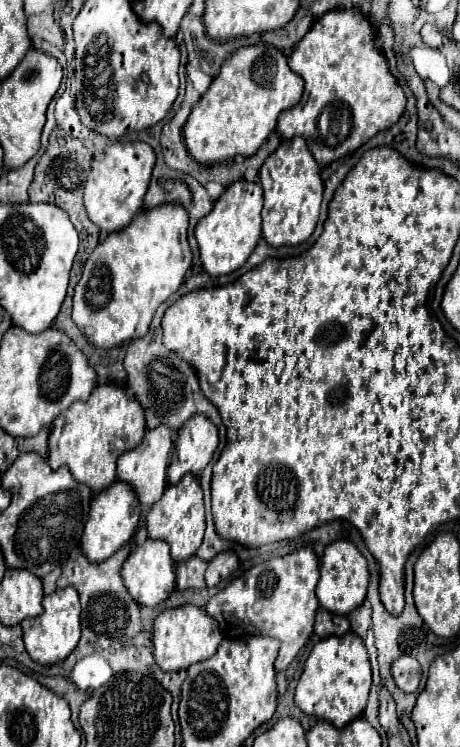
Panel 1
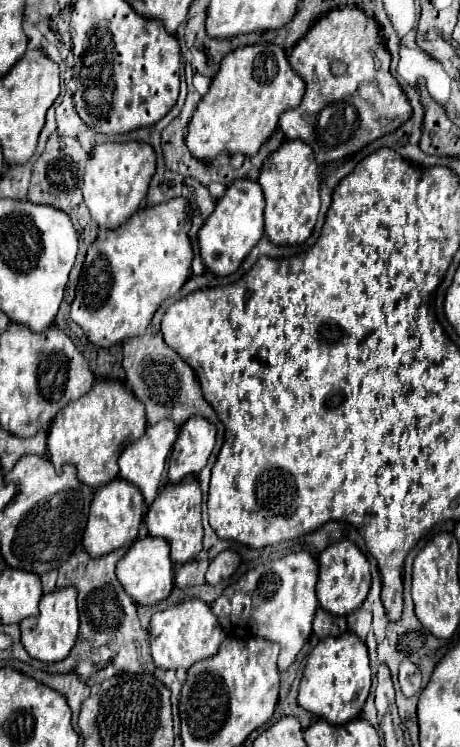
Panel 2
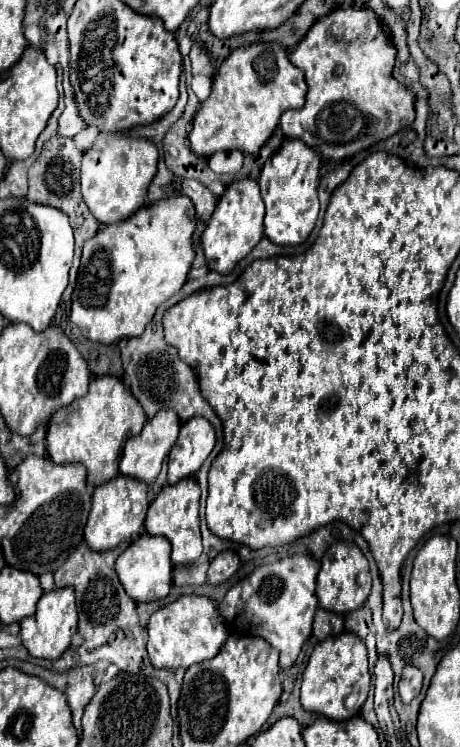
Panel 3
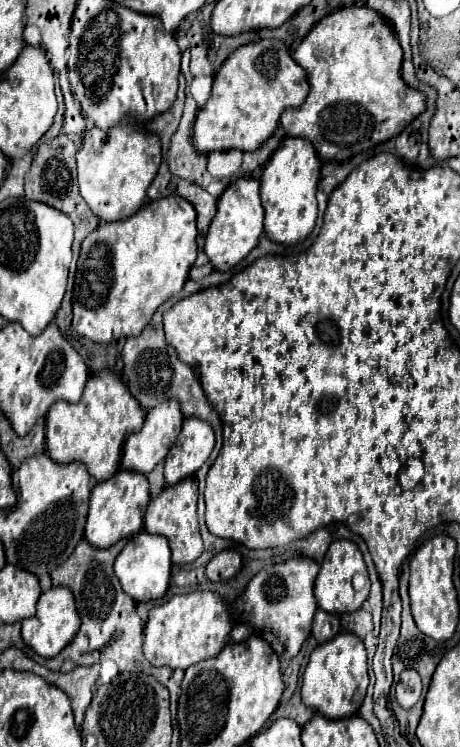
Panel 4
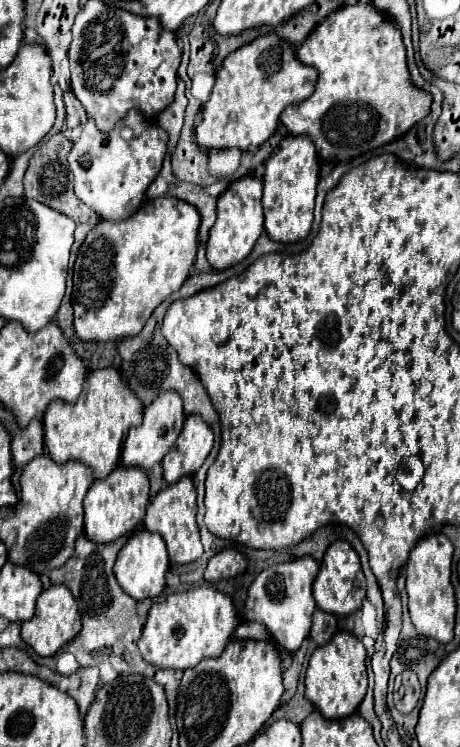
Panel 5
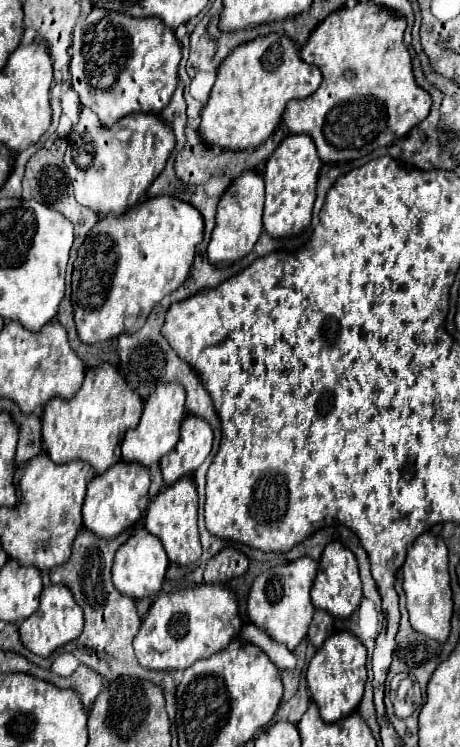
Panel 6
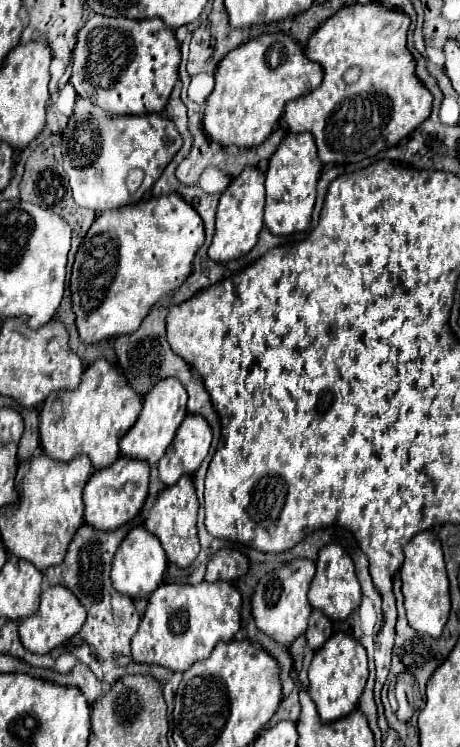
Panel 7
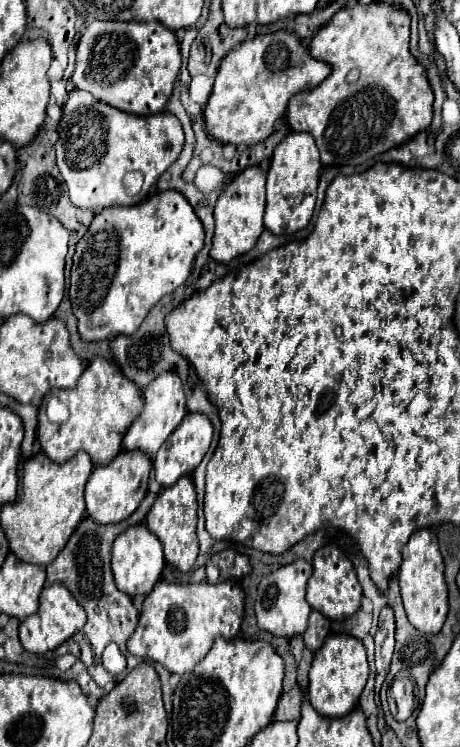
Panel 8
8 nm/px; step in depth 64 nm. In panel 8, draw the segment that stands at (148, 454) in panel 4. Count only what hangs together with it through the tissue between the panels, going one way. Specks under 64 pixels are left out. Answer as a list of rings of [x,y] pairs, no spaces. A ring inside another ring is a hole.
[[[164,372],[164,374],[160,374],[160,378],[156,378],[150,384],[152,386],[148,386],[142,392],[142,396],[144,396],[144,410],[132,422],[132,426],[128,428],[128,432],[126,432],[124,440],[122,440],[122,446],[124,446],[124,450],[130,450],[130,452],[132,450],[140,450],[140,452],[148,454],[150,458],[154,458],[156,452],[160,450],[160,446],[172,434],[172,430],[176,430],[176,426],[186,416],[186,394],[184,394],[180,378],[174,372]]]

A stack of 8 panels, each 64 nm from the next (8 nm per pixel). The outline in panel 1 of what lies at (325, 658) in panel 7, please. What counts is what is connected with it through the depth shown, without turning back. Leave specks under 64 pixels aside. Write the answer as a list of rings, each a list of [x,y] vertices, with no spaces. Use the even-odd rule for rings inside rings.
[[[346,632],[344,636],[328,636],[312,648],[298,680],[294,702],[304,714],[328,720],[332,726],[344,728],[348,722],[362,716],[368,702],[370,684],[372,672],[362,638],[354,632]]]

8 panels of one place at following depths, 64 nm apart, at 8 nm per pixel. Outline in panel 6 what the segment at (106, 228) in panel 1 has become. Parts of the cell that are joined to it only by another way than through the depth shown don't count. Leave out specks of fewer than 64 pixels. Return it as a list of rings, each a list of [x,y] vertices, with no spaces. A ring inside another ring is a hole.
[[[82,108],[78,124],[68,136],[66,168],[74,186],[76,200],[100,216],[124,214],[136,206],[148,186],[164,170],[174,148],[174,134],[168,122],[154,114],[128,114],[114,126],[100,126],[96,114]]]

